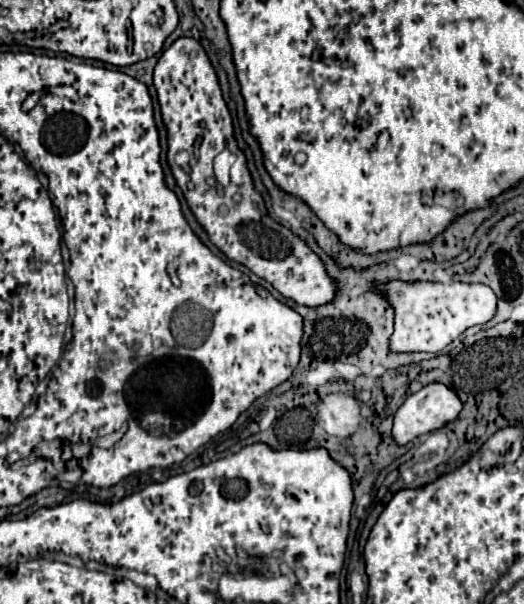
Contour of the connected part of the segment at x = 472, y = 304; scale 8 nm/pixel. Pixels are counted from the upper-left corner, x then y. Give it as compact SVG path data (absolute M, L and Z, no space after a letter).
M392 281L382 287L396 309L394 332L390 337L392 353L440 353L468 327L484 325L496 315L496 293L480 283L404 283Z

